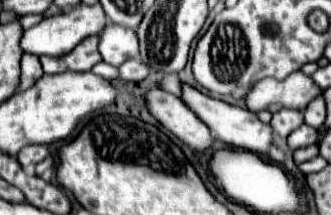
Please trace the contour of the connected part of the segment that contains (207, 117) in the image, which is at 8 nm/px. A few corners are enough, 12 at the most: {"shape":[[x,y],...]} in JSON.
{"shape":[[182,82],[180,96],[224,144],[266,154],[272,128],[254,112]]}

